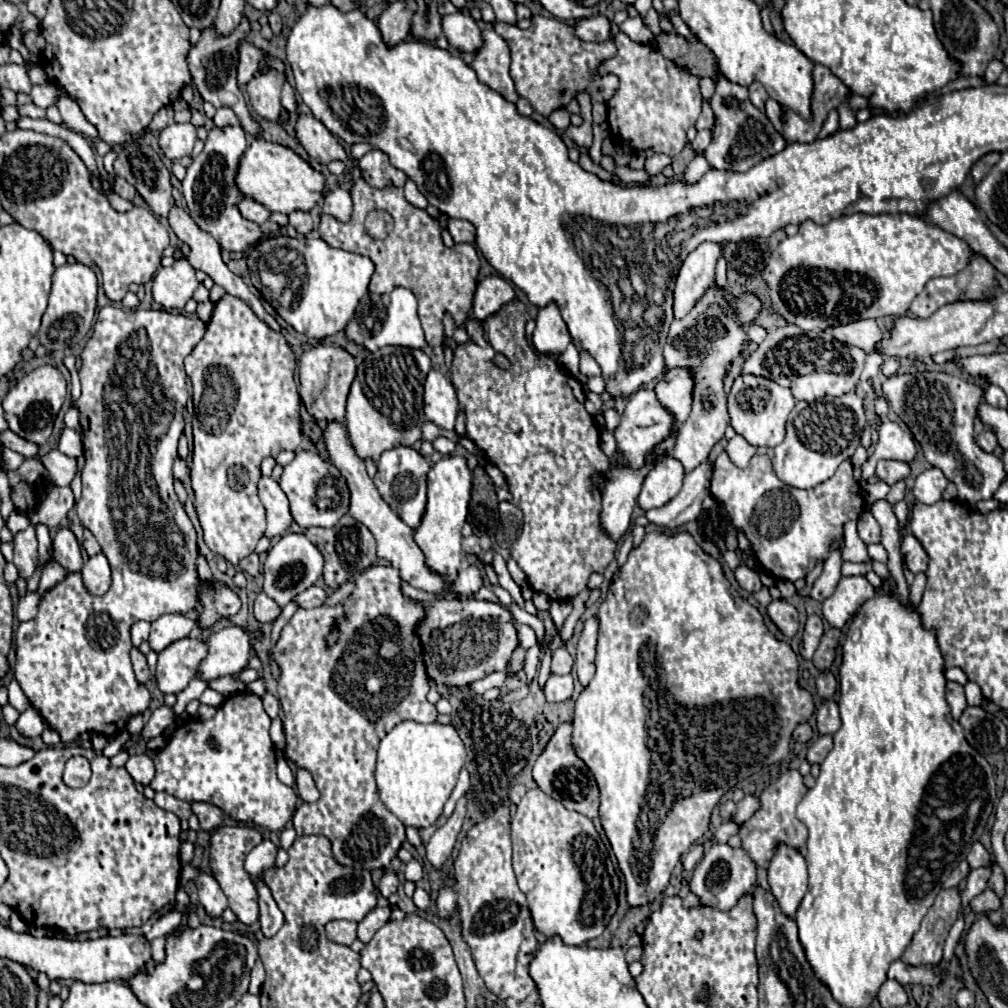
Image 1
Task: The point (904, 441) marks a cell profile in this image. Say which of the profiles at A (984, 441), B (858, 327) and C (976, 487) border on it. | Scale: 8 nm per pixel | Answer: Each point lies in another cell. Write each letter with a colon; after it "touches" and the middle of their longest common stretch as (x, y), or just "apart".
A: apart
B: apart
C: touches (912, 436)

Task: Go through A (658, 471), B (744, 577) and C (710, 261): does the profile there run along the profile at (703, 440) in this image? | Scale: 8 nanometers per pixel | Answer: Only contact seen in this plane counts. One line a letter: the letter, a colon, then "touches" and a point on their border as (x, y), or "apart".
A: touches (679, 462)
B: apart
C: touches (695, 304)

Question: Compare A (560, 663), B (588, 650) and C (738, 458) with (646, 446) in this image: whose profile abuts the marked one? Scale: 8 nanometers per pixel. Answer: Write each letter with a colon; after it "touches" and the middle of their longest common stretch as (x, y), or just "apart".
A: apart
B: apart
C: apart

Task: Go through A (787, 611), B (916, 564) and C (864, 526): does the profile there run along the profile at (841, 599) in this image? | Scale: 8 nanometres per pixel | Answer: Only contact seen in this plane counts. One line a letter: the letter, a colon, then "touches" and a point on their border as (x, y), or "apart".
A: apart
B: apart
C: apart

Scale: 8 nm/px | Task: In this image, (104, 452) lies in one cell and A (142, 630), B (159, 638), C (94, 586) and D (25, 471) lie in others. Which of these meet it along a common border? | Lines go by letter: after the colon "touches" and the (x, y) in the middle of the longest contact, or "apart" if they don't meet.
A: touches (132, 625)
B: touches (167, 613)
C: touches (87, 589)
D: apart

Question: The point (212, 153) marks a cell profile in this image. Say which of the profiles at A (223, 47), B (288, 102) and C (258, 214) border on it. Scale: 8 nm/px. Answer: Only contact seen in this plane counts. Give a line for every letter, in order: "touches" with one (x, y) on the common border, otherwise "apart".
A: touches (244, 131)
B: apart
C: touches (243, 216)

